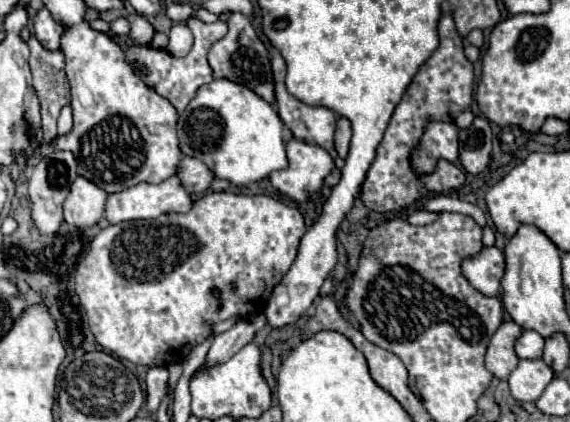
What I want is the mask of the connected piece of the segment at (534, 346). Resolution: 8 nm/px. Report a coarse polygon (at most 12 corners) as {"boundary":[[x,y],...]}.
{"boundary":[[524,330],[516,340],[518,358],[542,358],[544,338]]}

